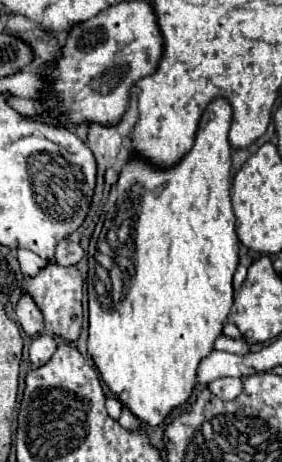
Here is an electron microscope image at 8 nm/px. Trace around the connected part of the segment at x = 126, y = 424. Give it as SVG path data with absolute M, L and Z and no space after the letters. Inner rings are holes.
M124 407L124 409L122 409L122 415L120 415L118 423L120 423L124 429L128 429L128 431L134 431L134 429L138 429L138 427L140 427L140 425L138 425L138 419L128 411L128 407Z

